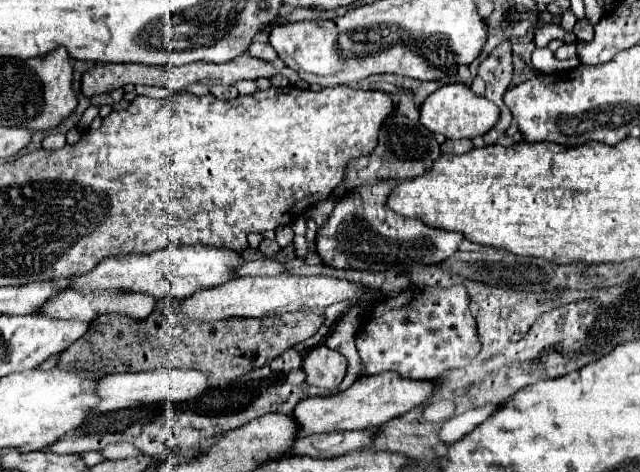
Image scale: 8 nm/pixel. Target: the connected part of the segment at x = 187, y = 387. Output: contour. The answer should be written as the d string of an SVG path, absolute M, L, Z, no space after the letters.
M154 369L154 371L142 371L142 373L112 373L104 375L98 383L98 395L100 405L98 411L114 411L114 409L128 409L138 405L150 405L158 401L170 401L170 403L182 403L188 399L194 399L202 395L208 389L208 379L202 371L196 369Z

